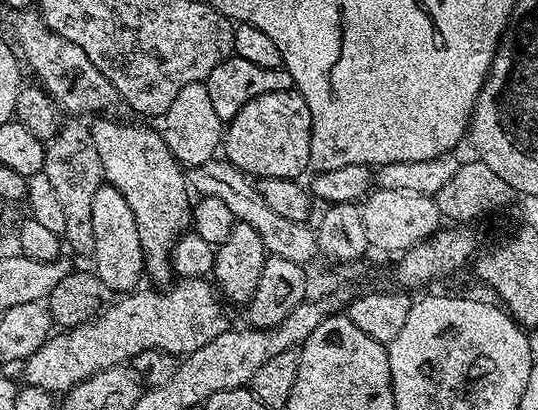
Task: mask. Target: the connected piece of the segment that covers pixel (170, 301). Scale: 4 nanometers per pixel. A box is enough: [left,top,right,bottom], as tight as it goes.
[21,278,228,393]

